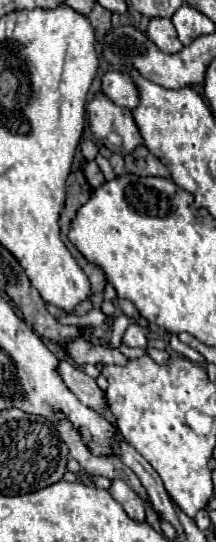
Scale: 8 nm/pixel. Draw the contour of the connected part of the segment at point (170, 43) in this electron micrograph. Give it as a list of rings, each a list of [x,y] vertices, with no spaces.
[[[151,18],[147,26],[147,36],[157,44],[159,50],[167,54],[175,54],[183,48],[181,40],[177,38],[177,30],[169,18]]]

